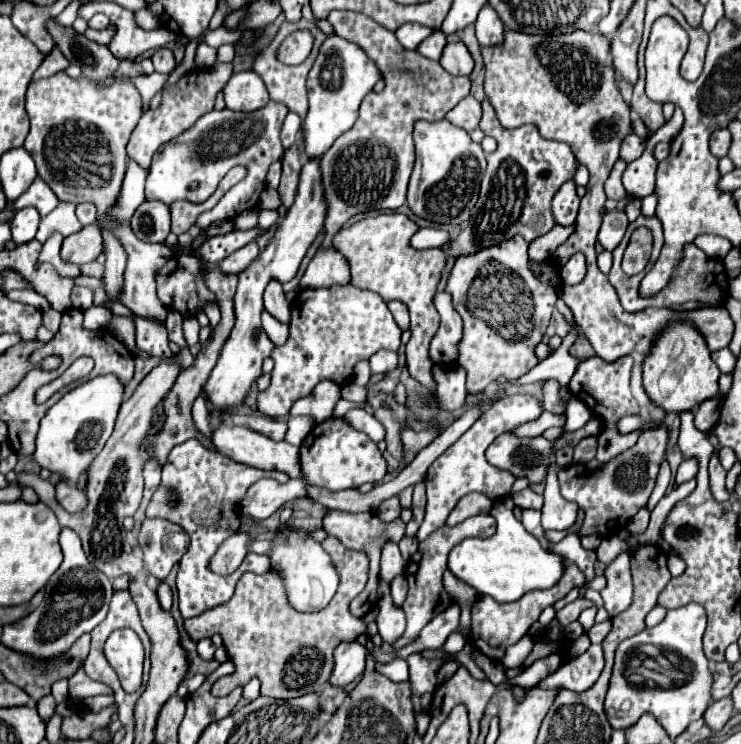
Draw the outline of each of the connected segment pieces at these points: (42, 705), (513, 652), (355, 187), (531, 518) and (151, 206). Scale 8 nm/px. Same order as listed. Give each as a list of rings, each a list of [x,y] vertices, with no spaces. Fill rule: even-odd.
[[[49,694],[49,696],[43,696],[43,698],[37,702],[37,710],[39,710],[41,718],[51,718],[55,706],[57,706],[57,704],[55,704],[55,700],[53,700],[51,694]]]
[[[527,634],[527,636],[523,636],[517,644],[513,644],[513,646],[509,646],[507,648],[507,652],[505,652],[505,656],[503,656],[503,666],[505,668],[515,668],[515,666],[519,666],[521,662],[525,662],[525,658],[529,656],[529,650],[533,648],[533,638]]]
[[[333,10],[327,16],[327,22],[333,26],[333,30],[341,36],[347,38],[355,44],[359,44],[369,58],[377,64],[377,68],[383,74],[385,80],[385,90],[383,92],[369,92],[359,108],[359,118],[349,128],[337,142],[323,154],[321,158],[321,174],[323,174],[323,186],[325,186],[325,196],[327,196],[327,218],[325,218],[325,230],[331,234],[331,238],[339,232],[339,228],[355,214],[359,212],[369,212],[369,210],[395,210],[407,202],[407,184],[411,178],[413,162],[415,162],[415,146],[413,146],[413,126],[419,120],[427,122],[437,122],[443,120],[445,114],[457,106],[465,96],[469,96],[469,78],[465,76],[451,76],[447,74],[439,62],[423,58],[419,52],[405,50],[393,32],[387,28],[379,26],[371,18],[359,12],[343,12],[343,10]]]
[[[523,510],[523,520],[521,520],[521,522],[523,522],[525,530],[527,530],[529,534],[533,534],[533,536],[543,544],[543,548],[551,550],[551,544],[553,544],[553,542],[547,540],[545,530],[543,530],[543,526],[541,526],[541,510]]]
[[[143,202],[133,216],[133,232],[143,242],[165,242],[169,228],[169,206],[163,202]]]

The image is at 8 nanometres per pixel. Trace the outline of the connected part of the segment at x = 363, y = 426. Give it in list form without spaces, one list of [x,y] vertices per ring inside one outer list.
[[[354,408],[349,410],[344,416],[344,419],[349,422],[353,428],[365,432],[373,442],[379,442],[379,440],[383,440],[383,436],[385,436],[385,428],[383,428],[369,412],[365,412],[363,409]]]

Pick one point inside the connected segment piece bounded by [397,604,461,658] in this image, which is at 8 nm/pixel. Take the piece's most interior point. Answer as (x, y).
(433, 636)

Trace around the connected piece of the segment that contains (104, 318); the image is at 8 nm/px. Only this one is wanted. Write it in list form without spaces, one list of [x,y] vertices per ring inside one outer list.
[[[91,306],[89,310],[85,310],[83,312],[85,314],[85,322],[83,322],[83,326],[87,326],[87,328],[91,328],[91,330],[95,330],[95,328],[99,328],[99,326],[107,326],[107,322],[109,322],[109,318],[111,318],[111,310],[109,310],[109,306]]]

